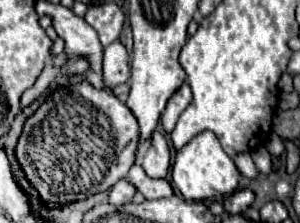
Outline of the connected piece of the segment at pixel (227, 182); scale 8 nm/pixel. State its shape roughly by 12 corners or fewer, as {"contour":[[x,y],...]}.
{"contour":[[212,131],[196,135],[172,165],[188,201],[222,199],[240,173]]}

